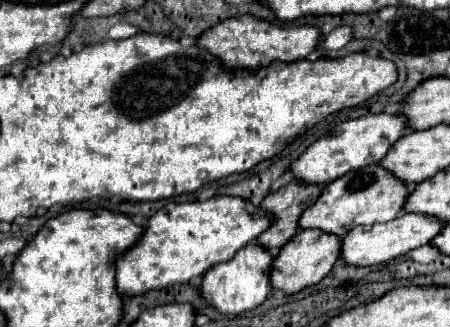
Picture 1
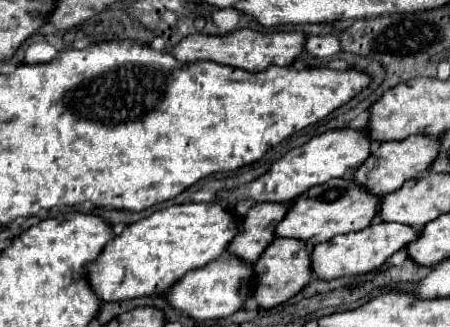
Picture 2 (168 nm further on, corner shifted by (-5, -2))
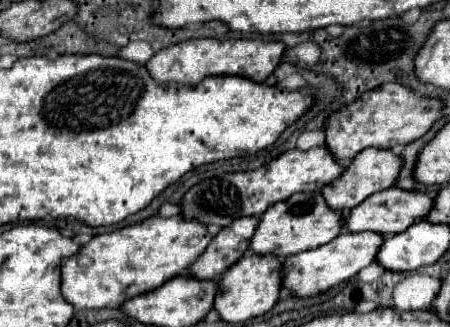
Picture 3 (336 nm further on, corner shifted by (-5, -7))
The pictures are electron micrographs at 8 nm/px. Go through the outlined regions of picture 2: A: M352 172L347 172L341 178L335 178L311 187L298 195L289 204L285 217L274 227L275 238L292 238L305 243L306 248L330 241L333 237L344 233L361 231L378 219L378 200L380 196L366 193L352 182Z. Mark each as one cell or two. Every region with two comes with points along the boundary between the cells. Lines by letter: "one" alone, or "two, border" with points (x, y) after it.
A: one

